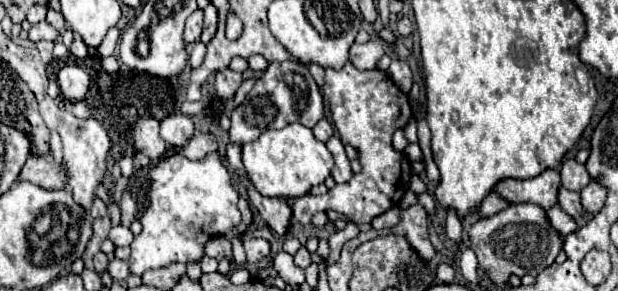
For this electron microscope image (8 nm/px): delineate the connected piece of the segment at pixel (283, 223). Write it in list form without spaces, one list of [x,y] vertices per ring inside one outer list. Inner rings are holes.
[[[247,176],[243,180],[243,188],[247,192],[247,200],[249,200],[251,208],[255,208],[261,214],[261,218],[269,224],[271,230],[275,230],[279,236],[283,236],[287,232],[287,226],[289,226],[289,220],[291,220],[289,202],[285,198],[265,198],[265,196],[261,196],[251,186]]]

